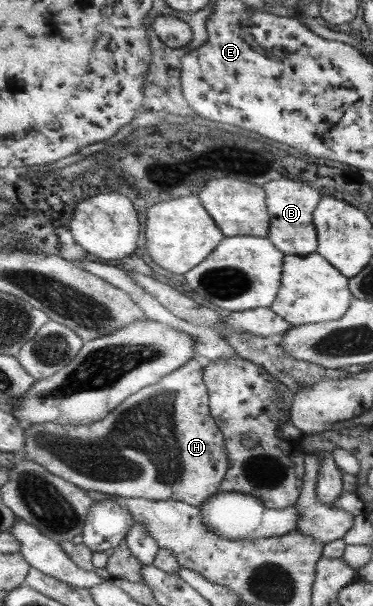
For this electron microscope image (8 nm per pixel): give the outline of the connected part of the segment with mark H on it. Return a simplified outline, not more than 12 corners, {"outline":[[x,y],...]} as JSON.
{"outline":[[202,359],[99,423],[25,425],[83,489],[199,506],[226,436]]}

